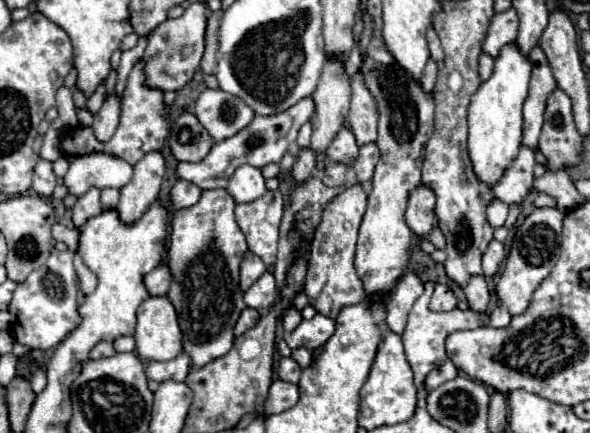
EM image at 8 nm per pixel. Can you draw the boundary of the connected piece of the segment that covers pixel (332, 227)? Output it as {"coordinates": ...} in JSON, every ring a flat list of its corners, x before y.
{"coordinates":[[355,184,347,188,345,192,341,192,337,198,333,198,323,210,321,224,309,248,307,276,305,276,305,286,303,286,303,290,309,296,311,306,323,316,337,318,341,308,359,304,365,298,363,284,359,276,355,274,355,266,353,266,357,232,359,232,359,224,363,220,365,208,367,208,367,196,363,192,363,186]]}

